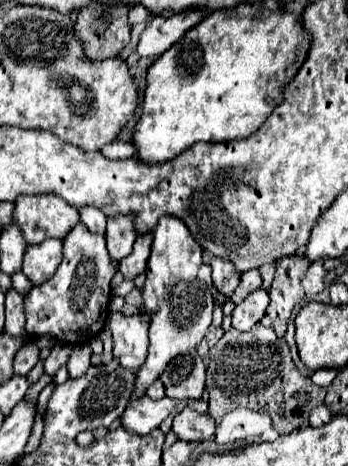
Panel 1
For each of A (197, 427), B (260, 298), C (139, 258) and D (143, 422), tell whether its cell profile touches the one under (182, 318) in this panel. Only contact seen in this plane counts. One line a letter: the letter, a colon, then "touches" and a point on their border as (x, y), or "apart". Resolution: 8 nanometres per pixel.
A: apart
B: apart
C: touches (150, 252)
D: touches (138, 399)

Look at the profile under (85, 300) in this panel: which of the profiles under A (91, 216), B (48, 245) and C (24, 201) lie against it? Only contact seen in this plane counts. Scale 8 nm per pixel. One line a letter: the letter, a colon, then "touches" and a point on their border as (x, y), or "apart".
A: touches (89, 230)
B: touches (56, 269)
C: touches (70, 229)

